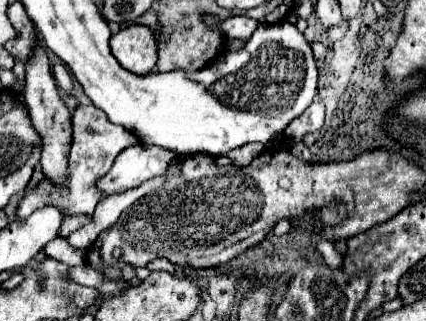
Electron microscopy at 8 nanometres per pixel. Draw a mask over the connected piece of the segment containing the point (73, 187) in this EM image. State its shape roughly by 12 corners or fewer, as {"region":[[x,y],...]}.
{"region":[[94,105],[72,115],[70,185],[40,181],[16,215],[56,205],[92,213],[94,183],[138,143]]}

